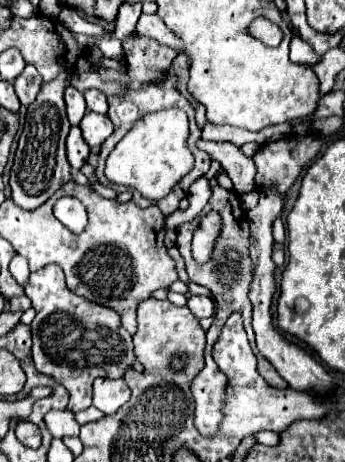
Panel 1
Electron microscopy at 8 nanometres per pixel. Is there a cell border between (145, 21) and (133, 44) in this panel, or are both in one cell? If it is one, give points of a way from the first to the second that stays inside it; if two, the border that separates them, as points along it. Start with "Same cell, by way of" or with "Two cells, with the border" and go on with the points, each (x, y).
Two cells, with the border (136, 32), (138, 32), (140, 35), (154, 38), (156, 39), (156, 41), (159, 41), (162, 45), (171, 47), (174, 51), (177, 51), (178, 53)

